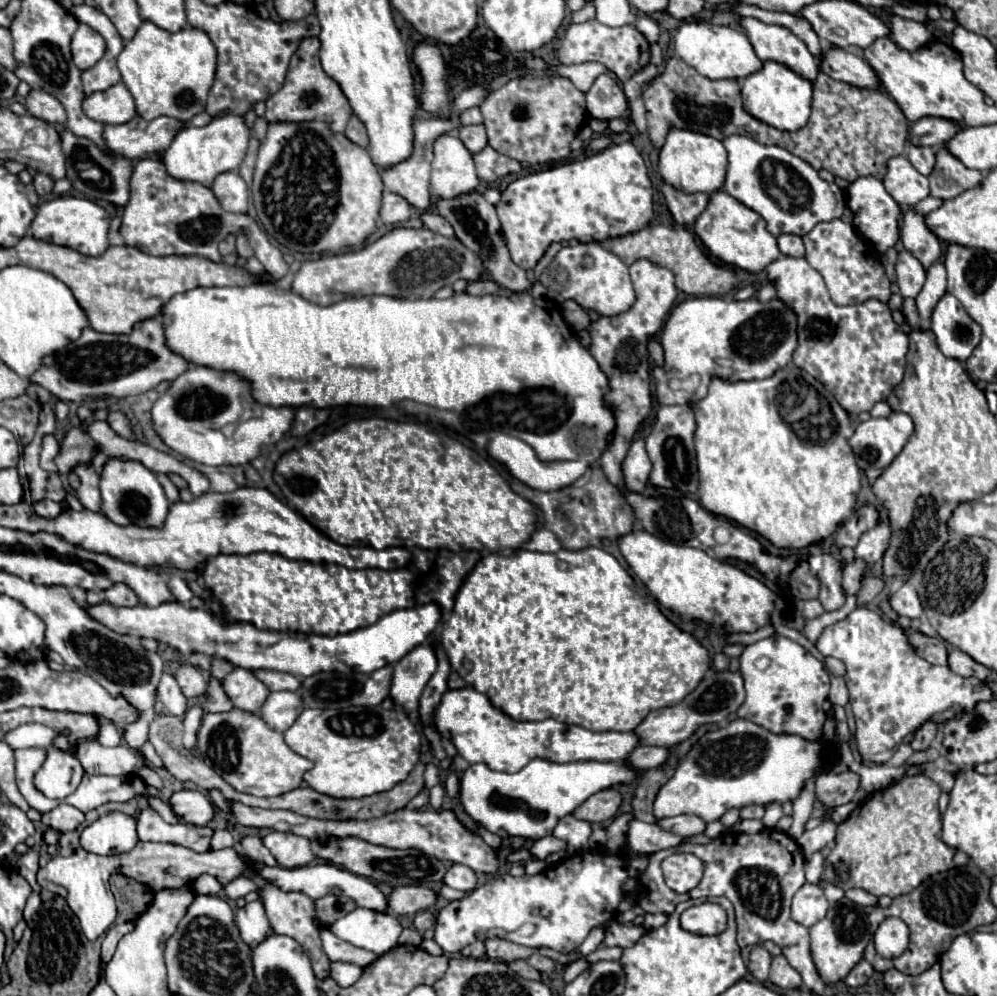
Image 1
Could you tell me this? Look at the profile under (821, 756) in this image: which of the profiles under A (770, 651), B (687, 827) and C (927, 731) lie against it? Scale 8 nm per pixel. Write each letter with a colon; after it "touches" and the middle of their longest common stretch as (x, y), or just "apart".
A: touches (780, 732)
B: touches (682, 814)
C: apart

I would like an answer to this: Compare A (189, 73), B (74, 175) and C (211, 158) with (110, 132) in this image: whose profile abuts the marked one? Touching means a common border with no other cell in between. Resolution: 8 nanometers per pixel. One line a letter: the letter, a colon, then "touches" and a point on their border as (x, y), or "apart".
A: touches (160, 116)
B: touches (124, 157)
C: touches (171, 140)

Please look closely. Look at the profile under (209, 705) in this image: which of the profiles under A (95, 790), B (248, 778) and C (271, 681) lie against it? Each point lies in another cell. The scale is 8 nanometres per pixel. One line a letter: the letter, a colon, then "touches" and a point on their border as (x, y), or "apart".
A: apart
B: touches (219, 711)
C: apart

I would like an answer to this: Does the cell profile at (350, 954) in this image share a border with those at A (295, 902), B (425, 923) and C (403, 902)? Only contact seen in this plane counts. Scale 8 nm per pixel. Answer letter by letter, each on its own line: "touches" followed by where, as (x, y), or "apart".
A: touches (322, 946)
B: apart
C: apart

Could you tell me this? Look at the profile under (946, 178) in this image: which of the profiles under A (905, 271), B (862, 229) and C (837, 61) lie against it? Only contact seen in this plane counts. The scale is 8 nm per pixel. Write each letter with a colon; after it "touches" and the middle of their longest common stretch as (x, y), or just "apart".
A: apart
B: apart
C: apart

